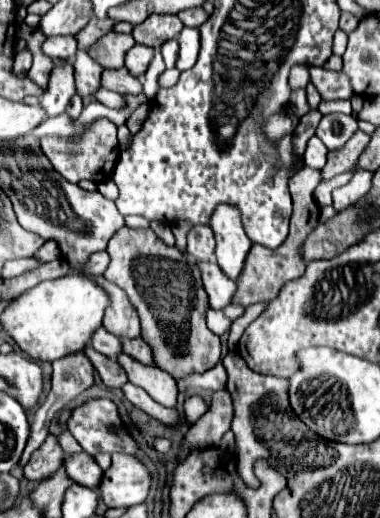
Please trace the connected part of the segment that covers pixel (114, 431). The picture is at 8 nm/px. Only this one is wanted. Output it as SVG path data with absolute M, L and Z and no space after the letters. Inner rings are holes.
M92 399L92 401L76 407L66 425L68 425L68 431L74 435L74 439L80 443L80 447L90 455L96 455L100 451L134 455L138 451L138 445L128 435L122 419L118 415L118 409L110 399Z

